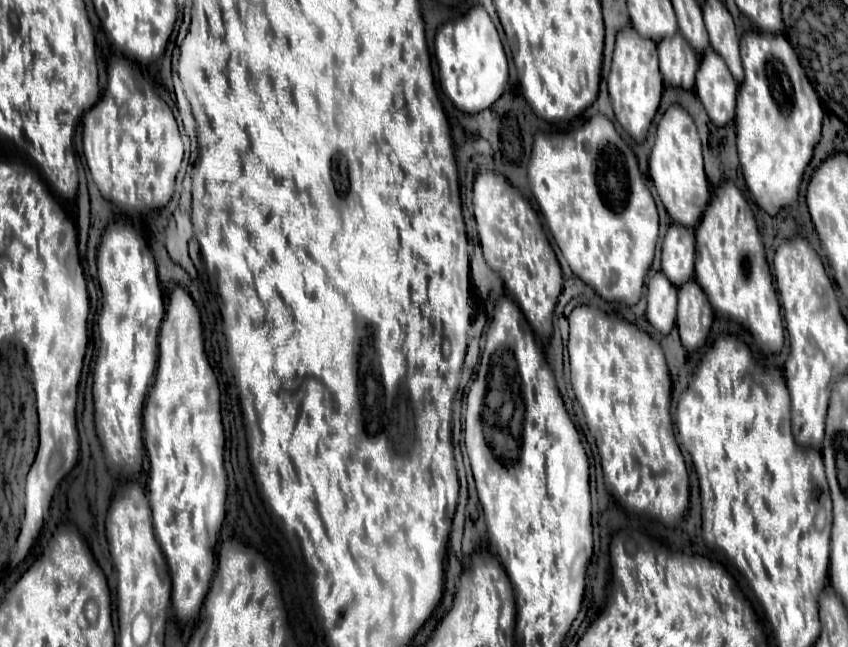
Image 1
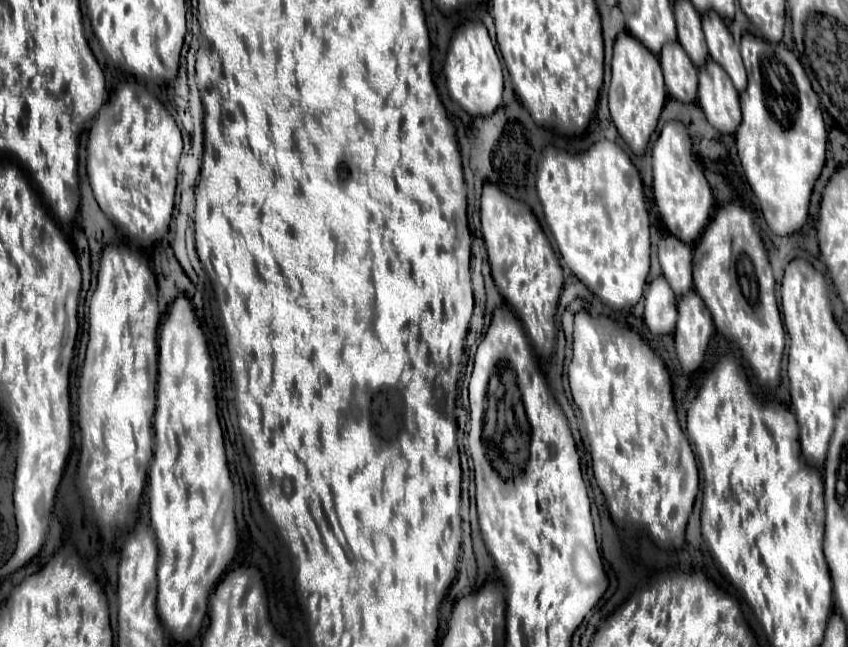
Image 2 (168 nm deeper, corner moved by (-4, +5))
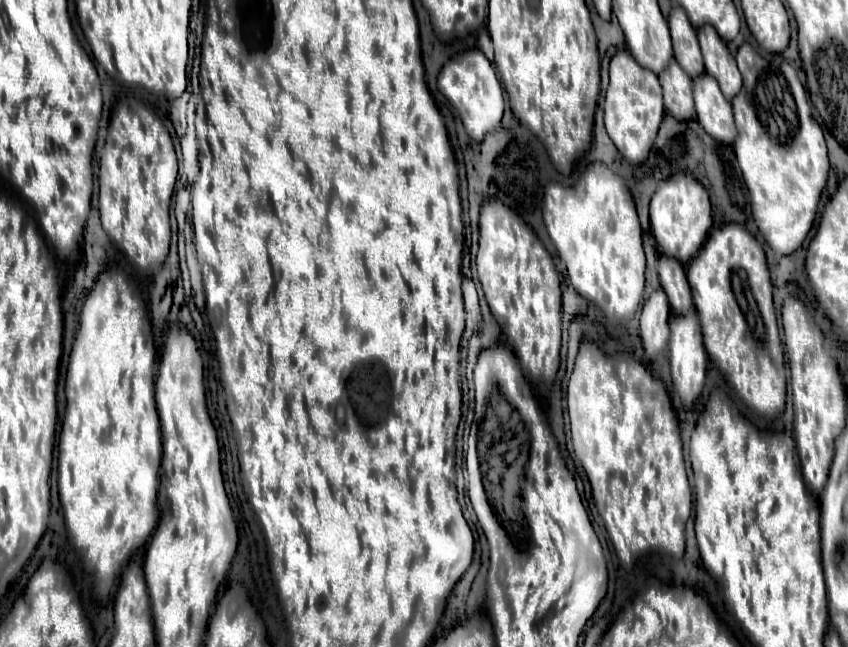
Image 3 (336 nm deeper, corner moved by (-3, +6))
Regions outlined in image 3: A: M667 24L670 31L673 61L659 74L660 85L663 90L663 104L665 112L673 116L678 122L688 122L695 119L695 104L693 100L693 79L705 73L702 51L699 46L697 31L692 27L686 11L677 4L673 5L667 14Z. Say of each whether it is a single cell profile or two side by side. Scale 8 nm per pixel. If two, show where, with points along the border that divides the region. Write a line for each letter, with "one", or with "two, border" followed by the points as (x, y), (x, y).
A: two, border (673, 61), (683, 69), (693, 78)

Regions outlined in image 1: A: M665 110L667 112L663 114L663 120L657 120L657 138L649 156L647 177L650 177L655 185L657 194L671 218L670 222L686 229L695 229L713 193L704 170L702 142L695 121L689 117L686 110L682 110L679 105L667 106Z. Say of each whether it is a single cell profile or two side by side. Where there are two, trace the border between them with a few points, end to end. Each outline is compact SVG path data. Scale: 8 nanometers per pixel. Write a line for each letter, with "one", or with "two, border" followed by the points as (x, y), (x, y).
A: one

